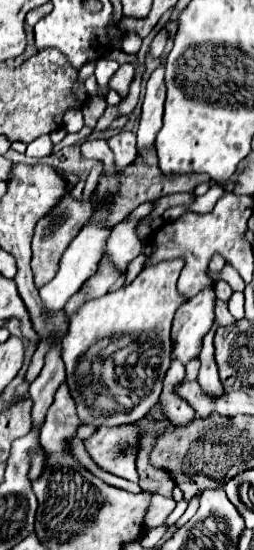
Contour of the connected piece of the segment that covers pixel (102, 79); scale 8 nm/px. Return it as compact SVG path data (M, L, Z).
M99 59L97 65L95 65L95 77L97 77L99 89L103 89L103 97L105 97L107 91L109 91L107 81L109 81L111 75L117 71L117 67L119 67L119 63L117 63L117 61L111 61L111 59Z

